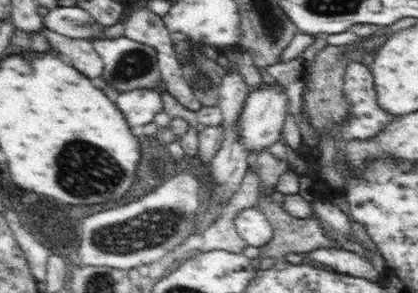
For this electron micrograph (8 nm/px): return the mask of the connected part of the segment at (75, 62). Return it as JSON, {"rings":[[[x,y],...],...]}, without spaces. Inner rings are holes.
{"rings":[[[43,27],[45,37],[58,56],[74,66],[80,73],[98,80],[103,72],[104,62],[94,49],[92,41],[96,39],[72,39]]]}

